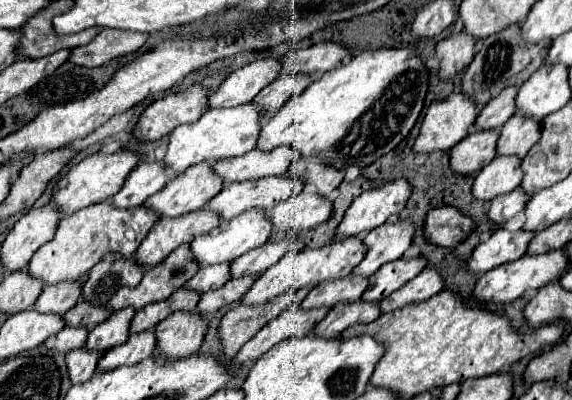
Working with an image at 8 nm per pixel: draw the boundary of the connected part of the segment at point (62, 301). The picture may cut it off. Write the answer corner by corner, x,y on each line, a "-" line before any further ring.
82,276
74,282
58,282
52,286
46,286
36,304
34,310
40,312
54,312
54,314
66,314
82,296
82,284
88,276

